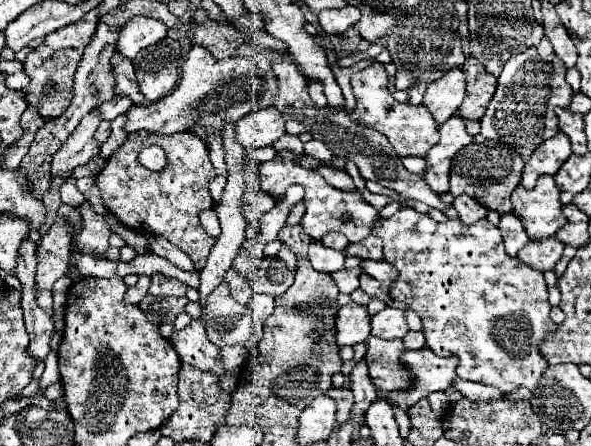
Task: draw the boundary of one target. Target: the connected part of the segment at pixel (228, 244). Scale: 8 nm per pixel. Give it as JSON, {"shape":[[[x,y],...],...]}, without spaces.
{"shape":[[[227,123],[225,125],[225,131],[223,131],[223,147],[227,149],[225,151],[225,163],[227,163],[227,169],[229,169],[229,177],[227,177],[227,189],[223,193],[223,201],[221,205],[217,205],[217,217],[221,221],[221,235],[215,243],[215,247],[211,249],[209,253],[209,259],[207,259],[207,265],[205,269],[201,271],[201,287],[199,287],[199,293],[201,293],[201,305],[205,303],[205,297],[221,283],[223,279],[223,273],[231,267],[235,255],[237,255],[237,249],[241,245],[241,241],[245,239],[245,219],[243,219],[243,213],[241,213],[241,203],[243,203],[243,191],[245,191],[245,179],[243,179],[243,171],[241,171],[241,159],[245,157],[247,149],[241,147],[235,139],[235,125],[233,123]]]}

